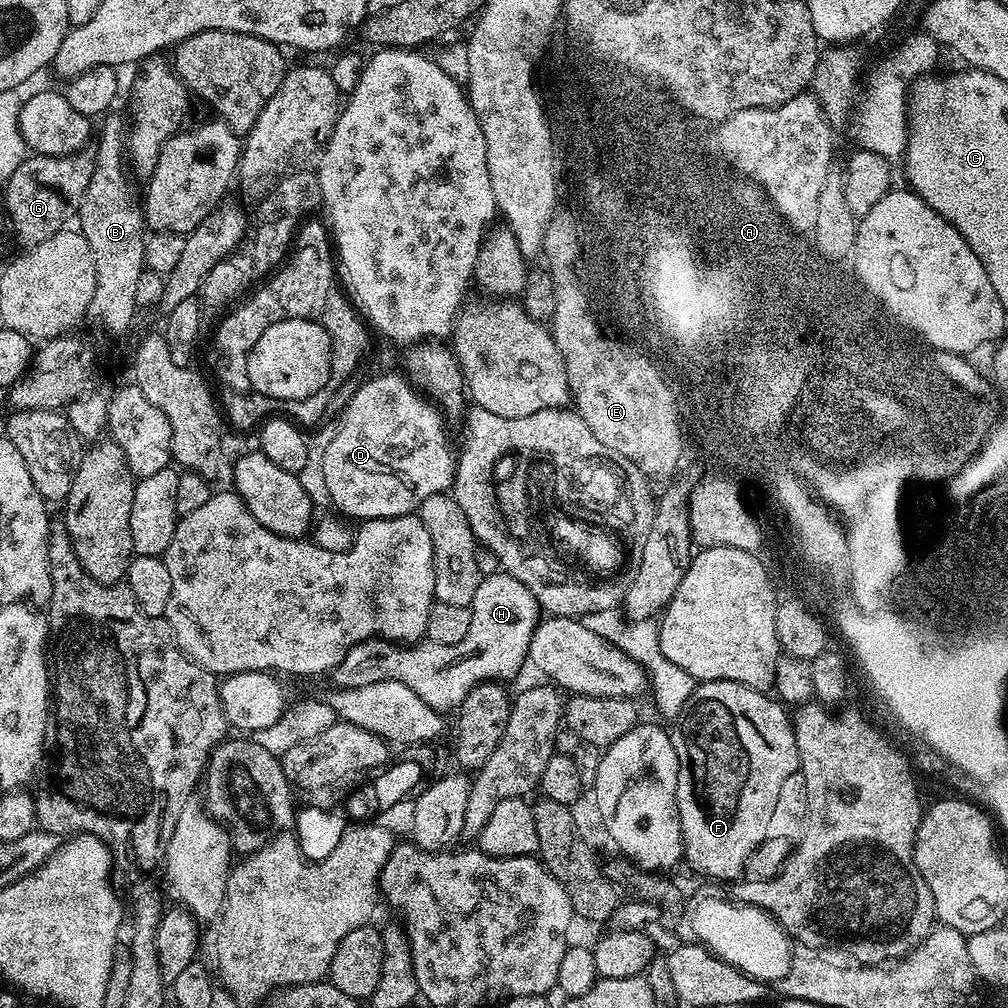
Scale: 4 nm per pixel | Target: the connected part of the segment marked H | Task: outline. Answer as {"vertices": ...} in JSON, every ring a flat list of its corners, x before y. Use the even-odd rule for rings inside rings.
{"vertices":[[499,570,490,576,481,576,480,585,474,594,472,603,472,617,470,618,470,630,462,642,456,642,454,646,442,646,438,642,424,638,419,642,409,643,401,646,391,640,363,640,355,644,342,658,338,667,332,669,330,679,336,688,353,688,354,686,370,686,374,682,402,682,435,708,437,712,447,713,447,708,459,709,460,704,468,694,479,684,489,682,508,682,511,676,520,672,520,667,525,666,529,659,531,638,534,636,535,628,539,626,542,619,542,609,536,601,536,593,527,588,518,578]]}

